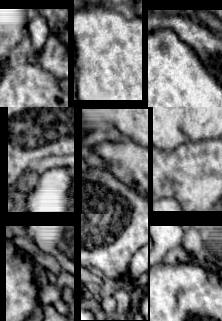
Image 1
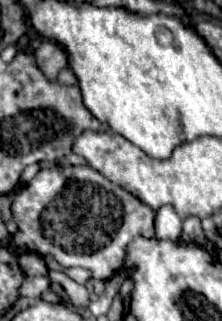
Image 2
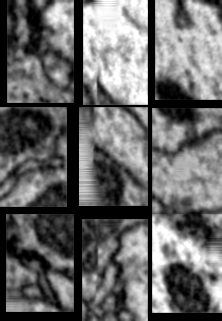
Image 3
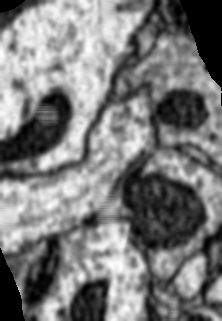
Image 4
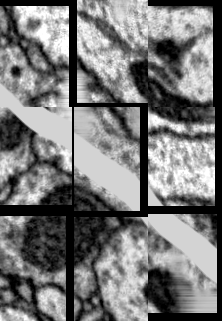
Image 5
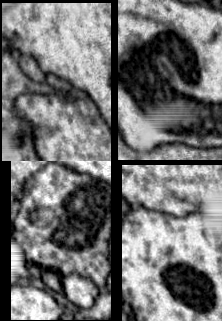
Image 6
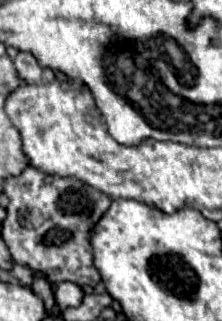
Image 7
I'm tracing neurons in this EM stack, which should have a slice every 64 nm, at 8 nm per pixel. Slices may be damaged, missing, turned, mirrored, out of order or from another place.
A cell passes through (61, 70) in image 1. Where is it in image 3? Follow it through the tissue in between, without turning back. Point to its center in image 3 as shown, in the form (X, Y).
(60, 72)

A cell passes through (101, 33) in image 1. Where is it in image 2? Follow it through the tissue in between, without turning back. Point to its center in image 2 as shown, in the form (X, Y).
(160, 97)

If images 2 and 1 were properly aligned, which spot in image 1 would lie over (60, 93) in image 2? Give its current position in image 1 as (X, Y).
(55, 101)

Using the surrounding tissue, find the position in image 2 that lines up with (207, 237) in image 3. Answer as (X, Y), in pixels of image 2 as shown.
(210, 251)

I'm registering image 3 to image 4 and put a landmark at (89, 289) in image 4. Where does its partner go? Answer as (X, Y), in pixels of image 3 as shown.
(176, 264)

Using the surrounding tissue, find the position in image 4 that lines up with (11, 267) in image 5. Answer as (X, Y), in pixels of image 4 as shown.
(220, 225)

